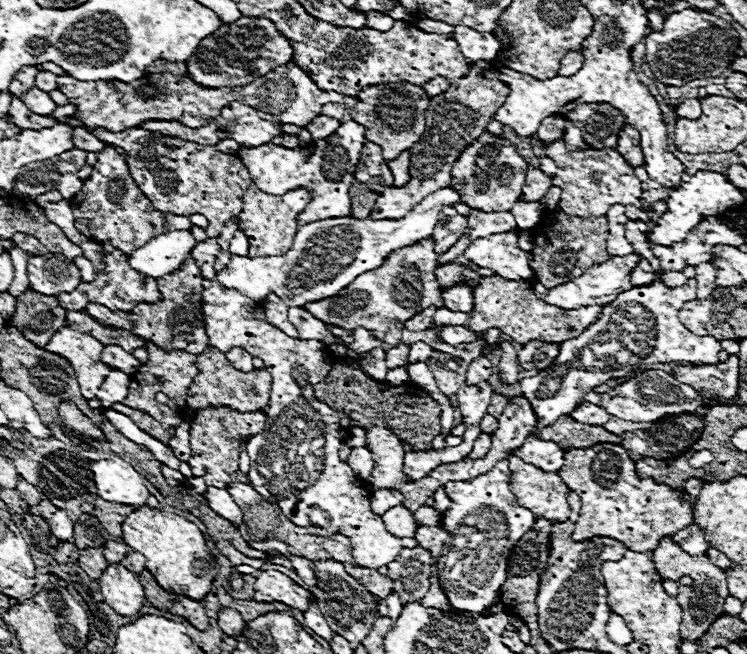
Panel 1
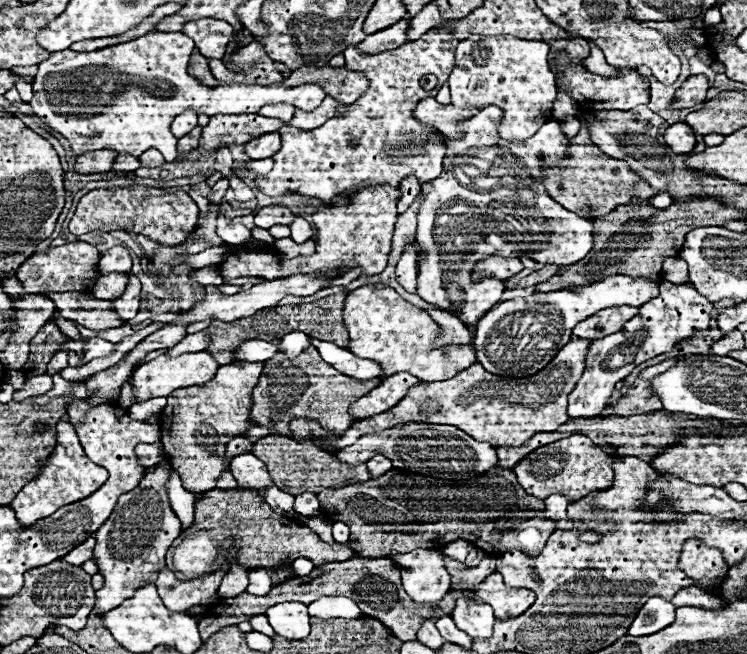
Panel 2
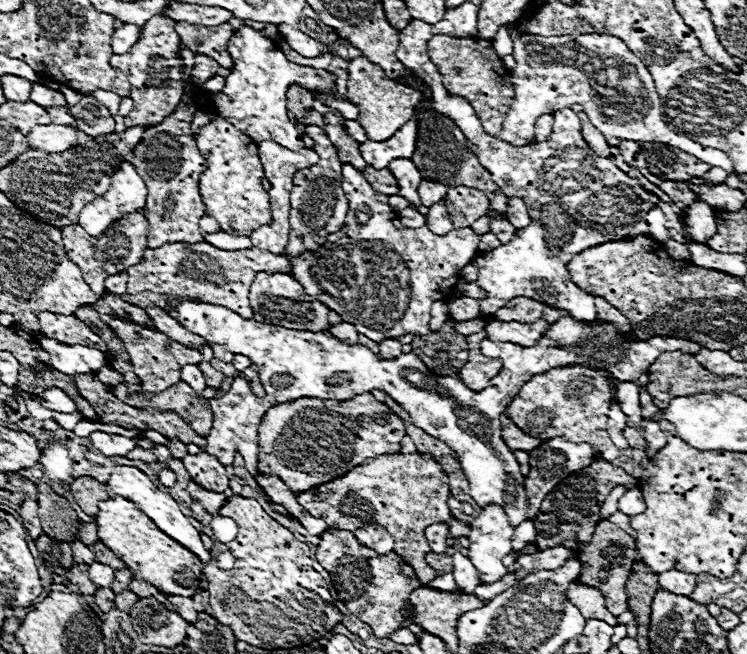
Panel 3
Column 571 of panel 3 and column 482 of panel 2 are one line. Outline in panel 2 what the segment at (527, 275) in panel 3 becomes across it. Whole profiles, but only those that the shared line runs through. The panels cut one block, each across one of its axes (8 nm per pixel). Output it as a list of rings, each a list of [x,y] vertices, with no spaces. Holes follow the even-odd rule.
[[[486,106],[476,116],[458,122],[458,128],[464,136],[460,140],[448,140],[448,138],[444,140],[446,156],[442,164],[442,174],[430,182],[424,182],[418,194],[420,210],[418,210],[416,240],[422,252],[418,260],[416,294],[424,298],[426,302],[438,304],[442,310],[454,312],[468,328],[474,328],[476,322],[494,304],[500,302],[502,292],[504,292],[502,280],[496,280],[496,278],[484,278],[480,282],[472,280],[474,264],[488,258],[488,254],[500,254],[508,258],[526,256],[538,264],[570,266],[582,260],[592,250],[592,244],[594,244],[594,236],[592,236],[594,220],[582,218],[562,208],[558,202],[550,198],[542,182],[542,170],[546,166],[552,166],[564,160],[570,148],[570,138],[562,132],[562,124],[556,120],[550,120],[538,130],[538,134],[534,134],[534,138],[528,138],[524,142],[508,142],[498,136],[500,112],[502,110],[498,106]],[[476,148],[484,148],[484,150],[492,148],[492,156],[486,158]]]

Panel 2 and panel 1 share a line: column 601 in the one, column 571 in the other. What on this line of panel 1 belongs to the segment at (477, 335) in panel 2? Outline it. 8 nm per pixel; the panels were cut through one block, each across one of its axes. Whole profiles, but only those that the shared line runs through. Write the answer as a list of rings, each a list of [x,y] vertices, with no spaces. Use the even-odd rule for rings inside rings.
[[[634,252],[634,254],[628,254],[628,256],[624,256],[624,258],[614,256],[614,258],[610,258],[608,262],[600,264],[600,266],[592,266],[592,268],[586,270],[580,278],[576,278],[576,280],[564,284],[564,286],[556,286],[556,288],[552,288],[552,290],[544,288],[536,278],[530,278],[530,284],[532,284],[532,290],[534,290],[534,294],[536,294],[538,298],[542,298],[544,302],[548,302],[548,304],[552,304],[552,306],[556,306],[556,308],[562,308],[562,310],[576,310],[576,308],[580,308],[580,306],[594,306],[594,304],[606,306],[606,304],[612,302],[618,294],[622,294],[622,292],[626,292],[626,290],[632,288],[632,284],[630,284],[630,274],[632,274],[632,270],[638,266],[640,258],[642,258],[642,256],[636,254],[636,252]]]

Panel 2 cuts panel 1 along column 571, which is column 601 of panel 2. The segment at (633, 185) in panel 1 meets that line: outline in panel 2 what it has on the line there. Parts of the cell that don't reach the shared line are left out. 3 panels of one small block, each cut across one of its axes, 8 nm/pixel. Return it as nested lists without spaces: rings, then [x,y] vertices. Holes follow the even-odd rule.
[[[582,120],[580,132],[570,140],[570,152],[560,162],[560,166],[552,168],[552,172],[544,172],[544,184],[550,196],[562,204],[570,212],[582,212],[584,208],[600,208],[600,214],[608,214],[614,210],[614,206],[622,202],[630,202],[634,198],[638,200],[650,200],[654,190],[644,180],[632,180],[636,176],[626,168],[626,162],[606,156],[592,140],[588,132],[586,120]]]

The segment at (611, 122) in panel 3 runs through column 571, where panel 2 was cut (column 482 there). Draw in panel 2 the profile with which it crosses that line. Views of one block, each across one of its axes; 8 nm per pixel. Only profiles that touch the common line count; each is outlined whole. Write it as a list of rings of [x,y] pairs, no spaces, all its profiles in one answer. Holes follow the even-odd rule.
[[[470,36],[456,46],[456,66],[448,78],[452,106],[480,108],[494,104],[502,108],[504,118],[500,136],[506,140],[526,140],[548,122],[552,100],[556,96],[556,78],[548,68],[550,46],[514,36]]]

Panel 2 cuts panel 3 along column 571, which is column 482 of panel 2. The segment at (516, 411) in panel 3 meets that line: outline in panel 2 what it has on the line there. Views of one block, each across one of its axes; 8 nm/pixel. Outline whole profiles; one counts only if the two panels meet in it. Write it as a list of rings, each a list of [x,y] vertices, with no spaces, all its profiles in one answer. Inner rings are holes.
[[[570,340],[560,348],[560,352],[546,368],[528,378],[500,378],[486,372],[480,364],[474,364],[450,380],[420,382],[418,386],[410,388],[410,394],[406,394],[406,398],[394,406],[394,410],[354,422],[354,426],[350,426],[340,440],[332,440],[332,444],[340,448],[356,442],[362,434],[368,432],[378,432],[408,422],[426,422],[456,426],[472,438],[490,442],[492,446],[522,446],[530,434],[556,430],[568,420],[568,394],[574,390],[580,374],[584,372],[588,348],[590,342],[586,340]]]

